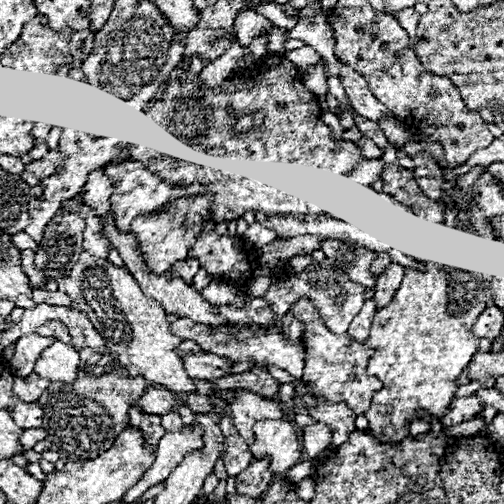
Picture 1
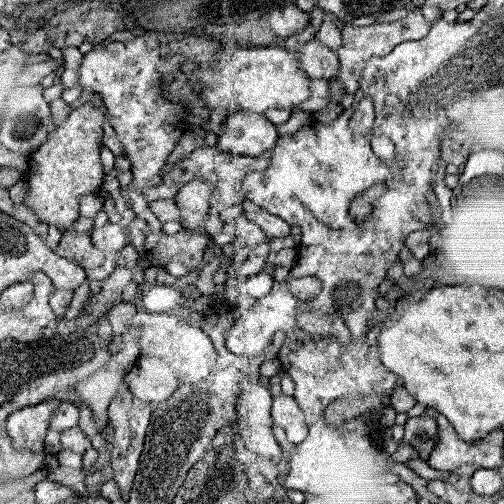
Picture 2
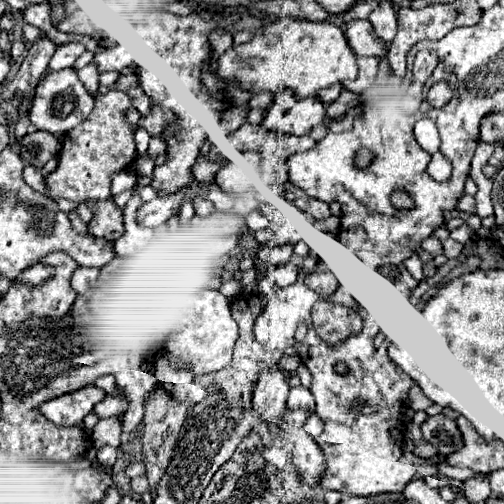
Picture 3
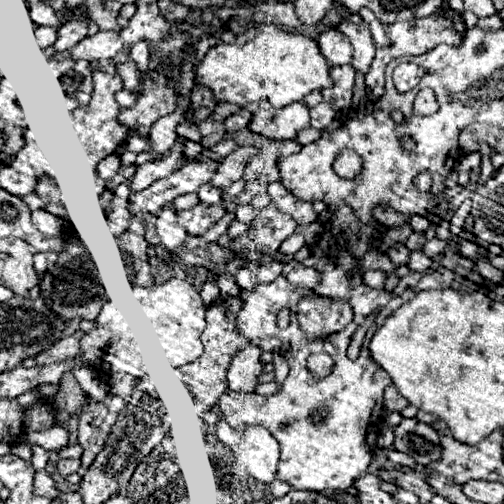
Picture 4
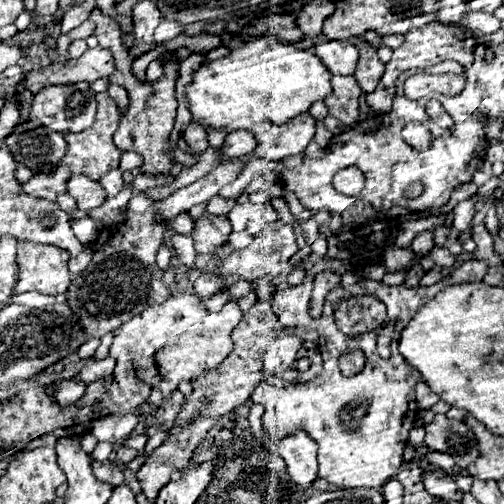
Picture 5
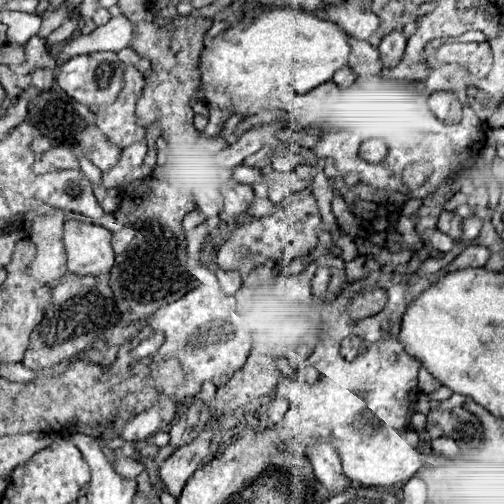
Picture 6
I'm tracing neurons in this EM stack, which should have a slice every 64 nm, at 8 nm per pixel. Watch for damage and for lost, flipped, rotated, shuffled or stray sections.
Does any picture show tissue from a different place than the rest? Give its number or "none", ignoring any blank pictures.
1

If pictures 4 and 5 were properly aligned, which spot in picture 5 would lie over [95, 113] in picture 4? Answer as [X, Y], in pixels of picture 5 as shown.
[97, 131]

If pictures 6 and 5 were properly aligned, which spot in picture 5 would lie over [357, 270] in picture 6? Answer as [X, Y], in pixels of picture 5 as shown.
[354, 284]

